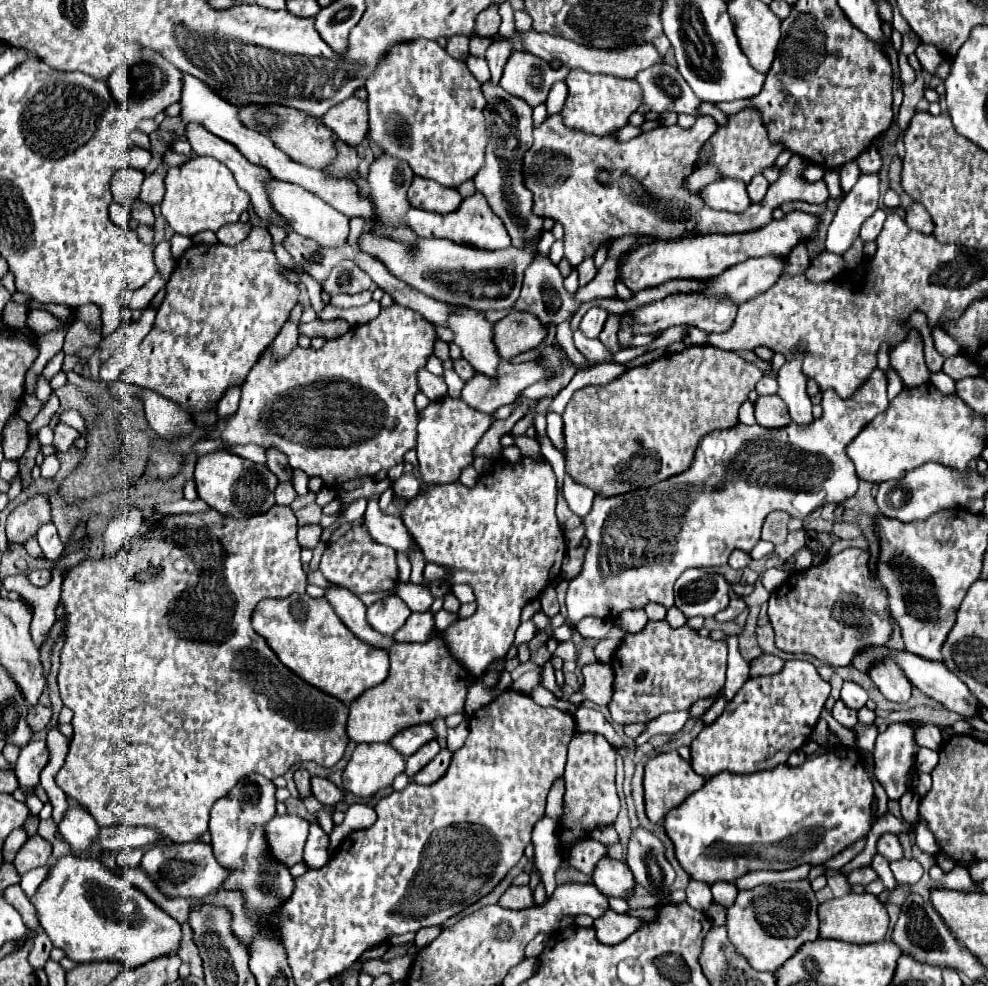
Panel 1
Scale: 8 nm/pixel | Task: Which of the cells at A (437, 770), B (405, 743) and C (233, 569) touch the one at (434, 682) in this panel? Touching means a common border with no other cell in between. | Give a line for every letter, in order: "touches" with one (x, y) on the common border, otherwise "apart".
A: apart
B: touches (408, 727)
C: touches (347, 723)

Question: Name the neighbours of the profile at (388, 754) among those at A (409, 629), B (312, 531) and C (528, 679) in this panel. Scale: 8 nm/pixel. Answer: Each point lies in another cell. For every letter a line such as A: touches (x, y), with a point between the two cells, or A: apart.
A: apart
B: apart
C: apart

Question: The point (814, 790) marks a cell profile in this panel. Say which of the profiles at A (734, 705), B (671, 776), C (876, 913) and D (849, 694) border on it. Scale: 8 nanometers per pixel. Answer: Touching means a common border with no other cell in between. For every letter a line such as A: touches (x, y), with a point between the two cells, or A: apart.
A: touches (746, 773)
B: touches (683, 800)
C: apart
D: apart

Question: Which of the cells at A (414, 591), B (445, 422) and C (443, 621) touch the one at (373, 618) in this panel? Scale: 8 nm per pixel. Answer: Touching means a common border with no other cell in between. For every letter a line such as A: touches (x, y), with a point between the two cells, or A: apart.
A: touches (404, 602)
B: apart
C: apart

